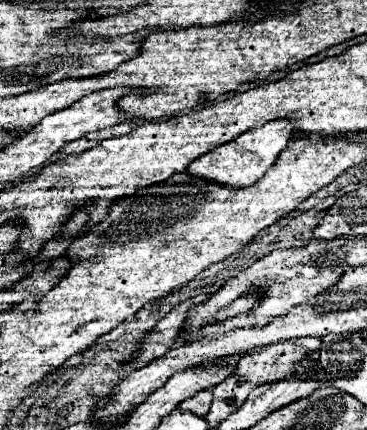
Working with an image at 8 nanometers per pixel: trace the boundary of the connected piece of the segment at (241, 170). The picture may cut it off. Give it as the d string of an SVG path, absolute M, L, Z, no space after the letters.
M270 121L264 125L264 129L254 129L254 131L246 131L242 133L238 139L230 141L228 145L216 147L214 151L194 159L188 165L188 173L192 177L204 179L204 181L214 181L226 187L250 187L252 183L256 183L278 159L278 155L284 151L284 147L290 141L290 133L292 133L292 123L290 121Z

